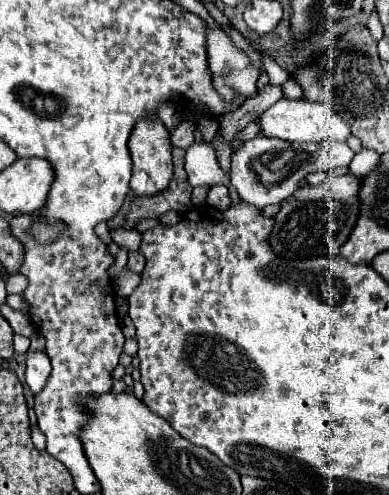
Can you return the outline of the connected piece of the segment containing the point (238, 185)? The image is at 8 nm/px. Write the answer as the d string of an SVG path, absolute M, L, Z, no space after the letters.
M255 137L243 143L243 147L233 153L231 161L231 185L237 189L241 201L255 205L259 209L267 205L281 203L299 189L299 183L315 171L333 173L337 169L349 167L355 153L347 143L325 141L325 143L289 143L283 139Z

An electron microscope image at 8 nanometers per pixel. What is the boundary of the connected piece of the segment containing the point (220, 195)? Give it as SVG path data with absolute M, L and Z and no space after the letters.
M213 185L209 195L207 195L207 203L215 209L227 209L231 205L229 195L227 195L227 187L225 185Z

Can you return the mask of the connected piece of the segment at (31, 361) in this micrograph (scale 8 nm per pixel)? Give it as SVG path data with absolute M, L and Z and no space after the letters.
M31 351L27 355L27 371L25 371L25 381L31 387L33 393L39 393L51 373L51 359L47 357L45 351Z

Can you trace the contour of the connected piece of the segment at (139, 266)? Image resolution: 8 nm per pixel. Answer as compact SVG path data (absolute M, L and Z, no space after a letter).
M139 251L135 253L129 253L129 261L127 261L127 271L131 273L141 273L143 271L143 265L145 265L145 259L139 255Z

